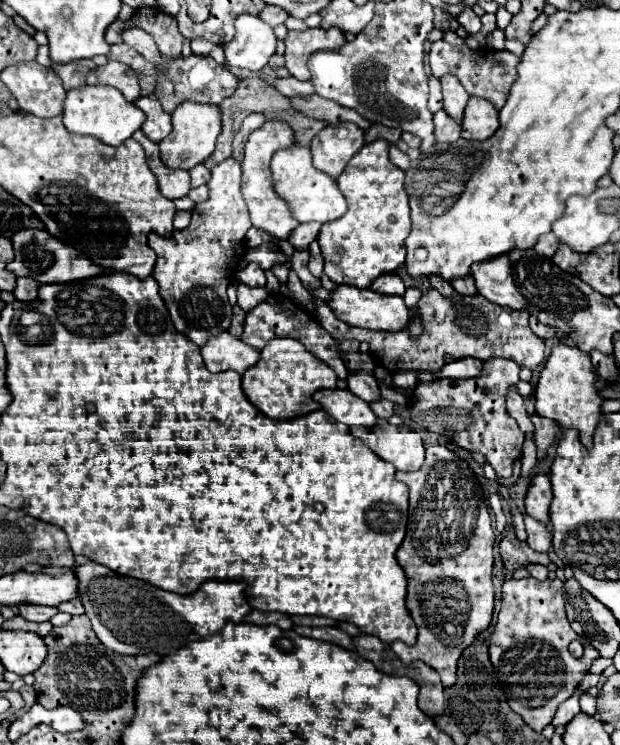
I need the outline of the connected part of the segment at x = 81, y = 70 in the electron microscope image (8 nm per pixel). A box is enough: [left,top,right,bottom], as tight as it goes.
[53,60,95,90]

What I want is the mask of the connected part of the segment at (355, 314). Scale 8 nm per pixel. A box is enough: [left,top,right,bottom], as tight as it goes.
[329,286,409,332]

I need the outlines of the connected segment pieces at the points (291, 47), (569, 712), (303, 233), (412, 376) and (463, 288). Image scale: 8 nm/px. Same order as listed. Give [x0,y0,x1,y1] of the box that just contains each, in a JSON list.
[[285,28,345,80],[553,688,583,728],[289,222,321,250],[393,370,419,389],[451,276,477,294]]

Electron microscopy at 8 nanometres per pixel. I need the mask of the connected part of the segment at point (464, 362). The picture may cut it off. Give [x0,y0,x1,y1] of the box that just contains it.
[431,358,483,378]

